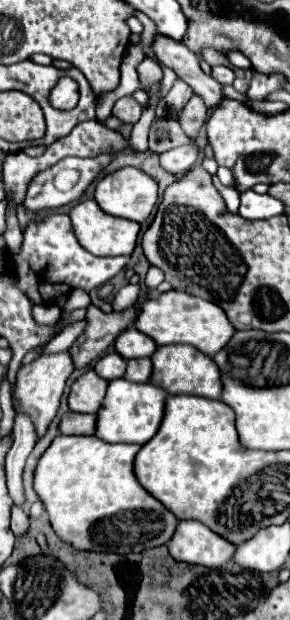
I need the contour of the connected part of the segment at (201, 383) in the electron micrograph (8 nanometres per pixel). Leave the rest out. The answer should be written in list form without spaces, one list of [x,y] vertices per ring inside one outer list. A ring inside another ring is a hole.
[[[159,346],[153,356],[153,374],[151,384],[165,390],[167,394],[191,394],[191,396],[203,396],[211,400],[219,400],[221,396],[221,380],[219,380],[219,368],[215,368],[215,362],[199,352],[193,346]]]

